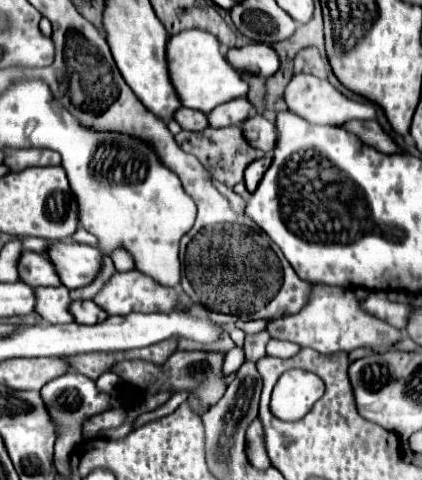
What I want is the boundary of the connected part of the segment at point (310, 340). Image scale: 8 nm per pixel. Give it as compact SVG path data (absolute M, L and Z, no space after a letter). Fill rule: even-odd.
M319 283L313 285L311 301L299 313L269 321L267 331L275 339L285 339L301 347L311 347L319 351L321 355L331 355L339 351L349 353L357 347L369 347L375 353L383 353L383 351L389 351L401 339L401 331L397 327L373 315L363 313L351 289L329 287L329 285L319 285Z

